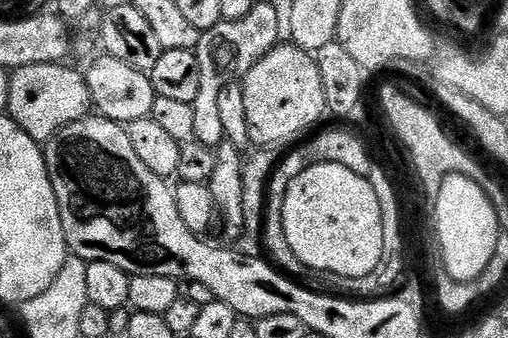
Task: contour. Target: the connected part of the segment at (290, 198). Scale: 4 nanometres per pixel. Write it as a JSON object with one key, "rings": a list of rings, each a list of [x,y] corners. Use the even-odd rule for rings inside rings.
{"rings":[[[322,163],[302,171],[286,191],[280,212],[290,251],[310,271],[337,277],[365,277],[382,263],[384,220],[378,195],[365,177],[338,163]]]}

